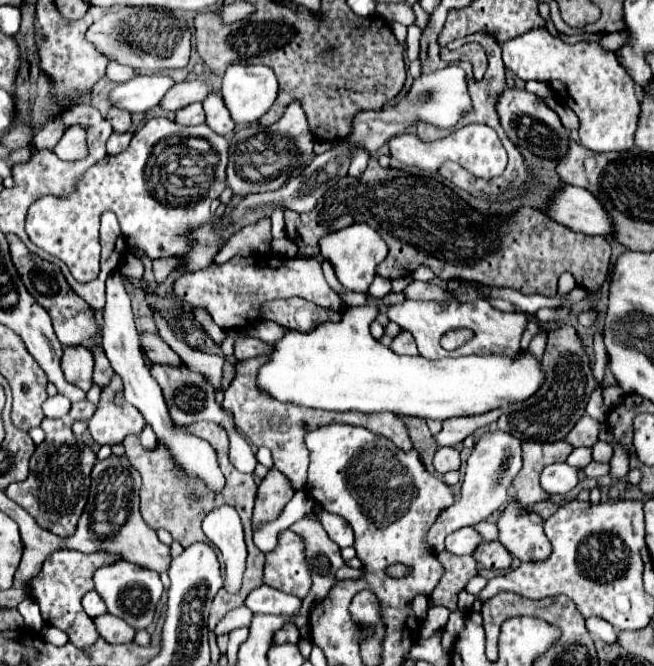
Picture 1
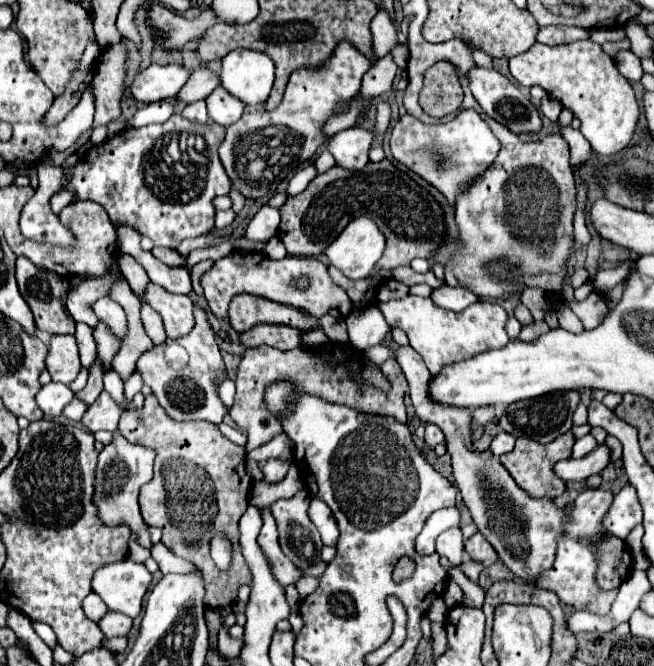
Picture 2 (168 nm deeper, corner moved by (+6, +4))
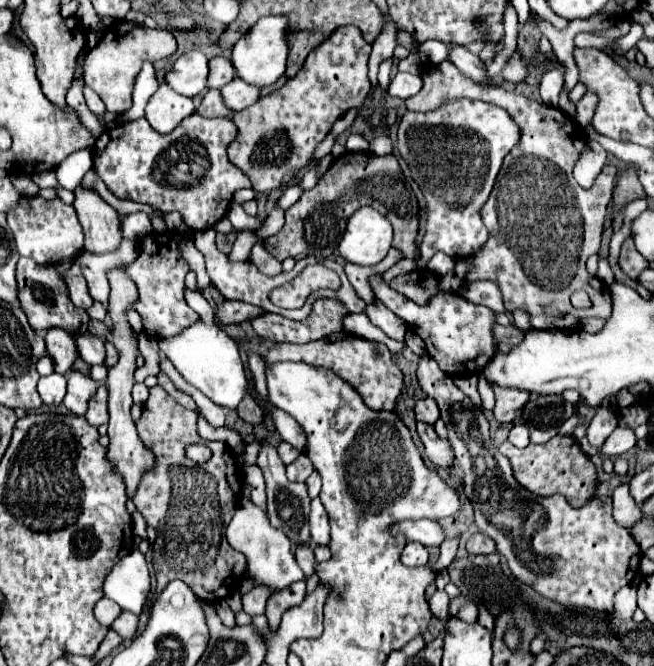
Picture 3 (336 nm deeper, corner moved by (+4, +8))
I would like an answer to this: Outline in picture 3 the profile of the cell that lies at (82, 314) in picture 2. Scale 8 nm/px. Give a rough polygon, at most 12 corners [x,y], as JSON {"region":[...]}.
{"region":[[83,277],[65,279],[71,301],[89,309],[93,299]]}

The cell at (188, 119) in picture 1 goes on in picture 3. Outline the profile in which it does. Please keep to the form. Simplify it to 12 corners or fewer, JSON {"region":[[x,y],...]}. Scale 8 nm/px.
{"region":[[209,89],[197,113],[203,117],[231,117],[221,93]]}

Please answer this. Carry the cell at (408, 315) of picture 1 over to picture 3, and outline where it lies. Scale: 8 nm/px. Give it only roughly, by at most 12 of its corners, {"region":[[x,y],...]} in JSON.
{"region":[[371,277],[373,293],[425,341],[447,375],[495,355],[497,313],[437,293],[417,305]]}

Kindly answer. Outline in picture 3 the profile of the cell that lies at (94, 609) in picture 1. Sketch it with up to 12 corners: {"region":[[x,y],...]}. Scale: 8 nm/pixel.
{"region":[[101,597],[95,603],[95,619],[105,627],[119,617],[121,607]]}

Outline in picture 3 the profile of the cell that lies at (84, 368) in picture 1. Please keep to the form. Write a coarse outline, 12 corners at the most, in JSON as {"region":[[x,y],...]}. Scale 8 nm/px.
{"region":[[59,327],[47,331],[49,357],[65,375],[77,359],[75,337]]}

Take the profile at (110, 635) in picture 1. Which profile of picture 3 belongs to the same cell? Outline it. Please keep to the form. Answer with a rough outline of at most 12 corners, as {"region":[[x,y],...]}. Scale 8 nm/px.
{"region":[[123,611],[111,629],[123,639],[137,631],[137,615]]}

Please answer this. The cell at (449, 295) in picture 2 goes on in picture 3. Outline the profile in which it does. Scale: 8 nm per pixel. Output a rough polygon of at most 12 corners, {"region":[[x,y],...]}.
{"region":[[491,281],[467,283],[465,301],[505,313],[499,287]]}

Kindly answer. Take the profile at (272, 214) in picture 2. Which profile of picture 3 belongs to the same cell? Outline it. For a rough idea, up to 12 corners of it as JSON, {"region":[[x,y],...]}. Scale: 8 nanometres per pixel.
{"region":[[291,183],[275,201],[275,209],[287,211],[299,197],[301,187]]}

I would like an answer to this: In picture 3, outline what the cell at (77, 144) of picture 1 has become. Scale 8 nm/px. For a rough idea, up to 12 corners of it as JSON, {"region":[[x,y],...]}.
{"region":[[119,19],[85,61],[107,111],[131,107],[141,63],[177,49],[165,29]]}

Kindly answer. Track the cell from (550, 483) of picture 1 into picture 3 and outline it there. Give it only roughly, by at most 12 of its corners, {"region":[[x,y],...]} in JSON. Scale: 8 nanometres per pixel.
{"region":[[617,427],[599,453],[617,457],[635,447],[633,429]]}

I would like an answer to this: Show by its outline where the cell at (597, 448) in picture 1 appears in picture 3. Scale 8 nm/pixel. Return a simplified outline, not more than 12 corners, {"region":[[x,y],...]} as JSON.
{"region":[[599,407],[587,427],[587,439],[601,447],[617,425],[611,409]]}

